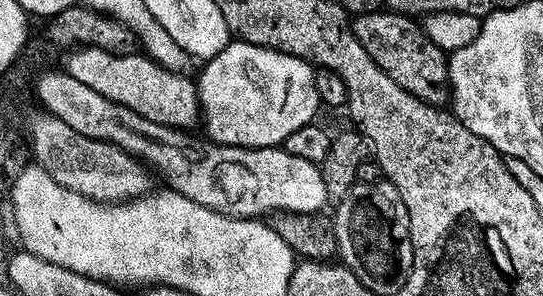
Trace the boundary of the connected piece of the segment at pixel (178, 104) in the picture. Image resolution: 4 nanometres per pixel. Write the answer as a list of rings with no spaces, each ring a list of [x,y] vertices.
[[[82,46],[74,49],[69,58],[67,73],[75,76],[87,88],[95,88],[99,96],[107,96],[115,104],[123,104],[123,108],[131,108],[131,112],[139,112],[147,120],[155,120],[155,124],[193,128],[202,117],[201,97],[197,95],[197,83],[188,73],[176,74],[173,70],[163,68],[153,58],[141,52],[132,54],[112,54],[94,46]]]

